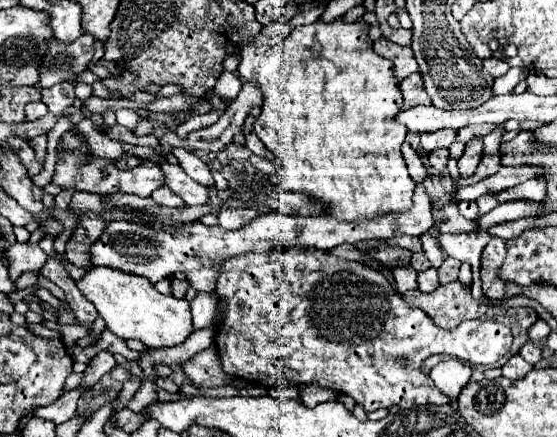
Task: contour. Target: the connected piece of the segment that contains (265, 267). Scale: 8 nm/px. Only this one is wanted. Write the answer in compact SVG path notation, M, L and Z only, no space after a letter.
M289 247L287 251L225 259L217 275L215 295L225 309L221 323L215 327L215 347L227 375L265 389L319 383L353 397L365 407L365 413L393 405L403 409L445 405L449 397L435 387L431 377L421 373L421 363L429 355L447 353L471 365L495 365L509 353L513 341L511 331L497 321L473 319L463 321L451 331L441 329L425 311L407 305L377 269L357 261L345 261L329 251L315 251L315 247Z

